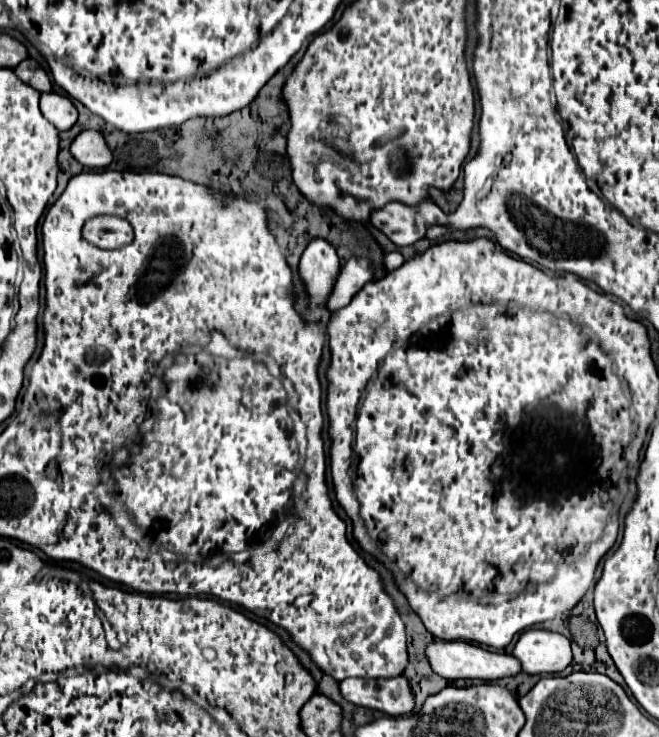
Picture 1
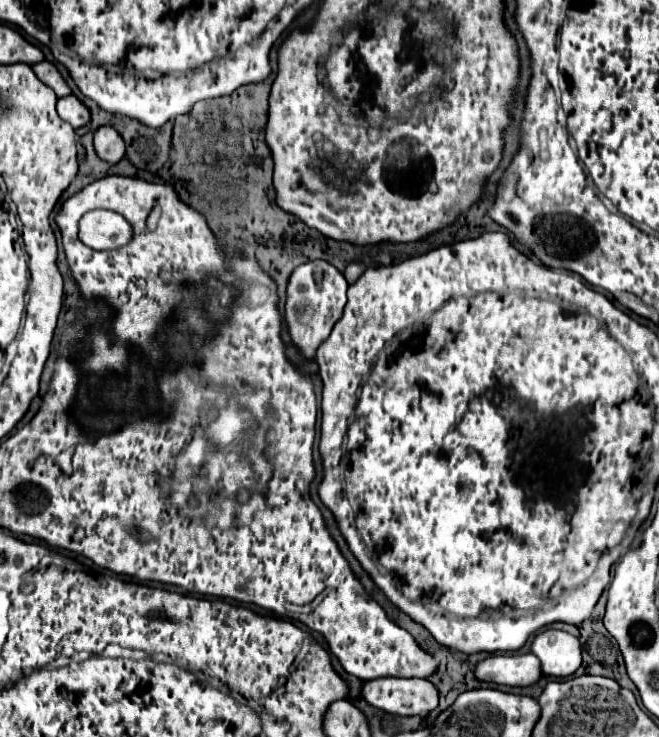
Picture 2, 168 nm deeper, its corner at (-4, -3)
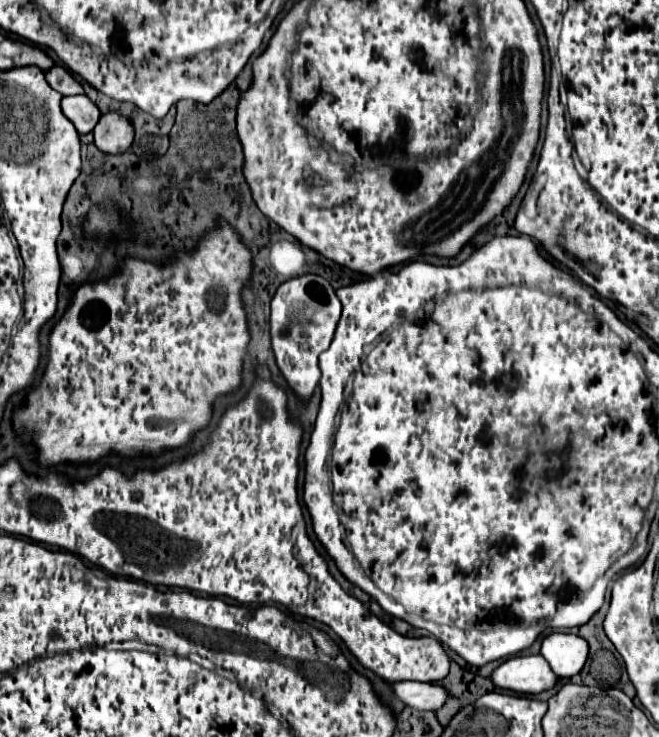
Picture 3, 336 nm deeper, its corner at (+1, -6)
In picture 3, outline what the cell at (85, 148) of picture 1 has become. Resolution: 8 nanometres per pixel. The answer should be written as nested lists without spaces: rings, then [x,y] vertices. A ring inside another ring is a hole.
[[[106,113],[100,117],[98,125],[94,127],[94,145],[102,153],[118,155],[128,151],[132,139],[134,139],[134,129],[126,117],[120,113]]]

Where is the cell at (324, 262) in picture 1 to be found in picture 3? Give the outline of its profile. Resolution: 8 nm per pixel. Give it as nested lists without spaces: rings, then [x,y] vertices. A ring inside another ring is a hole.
[[[314,273],[288,279],[278,287],[272,299],[270,333],[272,333],[272,349],[276,355],[276,363],[282,375],[286,377],[288,385],[304,399],[308,399],[314,387],[318,385],[320,379],[318,355],[330,347],[340,313],[342,313],[342,303],[338,301],[334,287],[330,285],[328,279]]]

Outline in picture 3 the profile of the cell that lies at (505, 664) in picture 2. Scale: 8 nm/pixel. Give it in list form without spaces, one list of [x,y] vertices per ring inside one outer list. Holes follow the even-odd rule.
[[[518,655],[498,665],[492,675],[492,683],[516,693],[542,693],[556,683],[556,675],[550,671],[542,655]]]

